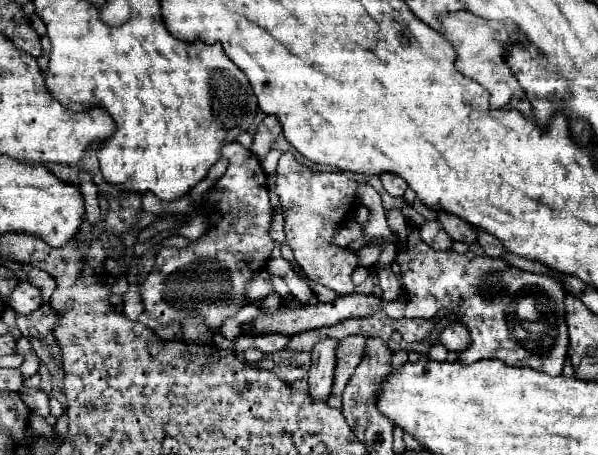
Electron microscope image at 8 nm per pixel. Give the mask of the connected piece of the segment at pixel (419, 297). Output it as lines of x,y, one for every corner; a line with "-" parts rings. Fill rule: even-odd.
401,210
387,212
389,228
397,234
397,264
401,266
401,284
407,292
409,304
405,318
433,318
441,308
449,308
449,302
457,302
453,312
471,332
471,344
461,352
459,360
465,364
481,358
499,358
509,366
529,366
549,376
559,376
567,358
569,332
565,324
565,288
547,274
533,274
503,264
501,258
457,254
453,250
433,250
419,236
419,228
409,224
-
523,290
537,290
539,326
549,326
545,332
537,332
535,340
515,340
509,336
509,328
499,330
499,320
507,318
507,306
513,296
525,294

